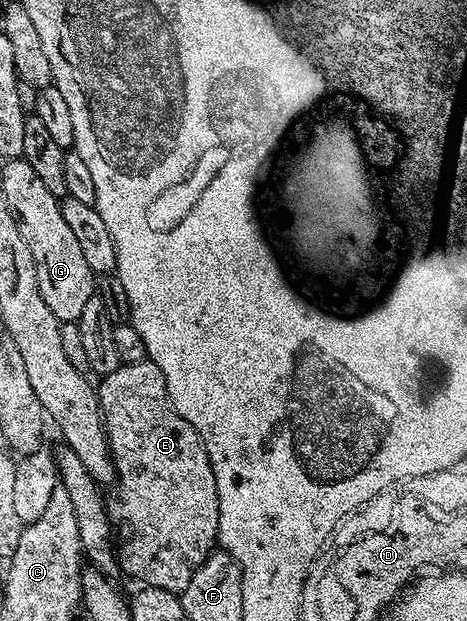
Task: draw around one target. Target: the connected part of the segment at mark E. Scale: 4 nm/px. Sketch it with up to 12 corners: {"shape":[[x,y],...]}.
{"shape":[[146,359],[97,385],[119,568],[181,595],[216,548],[197,431]]}

